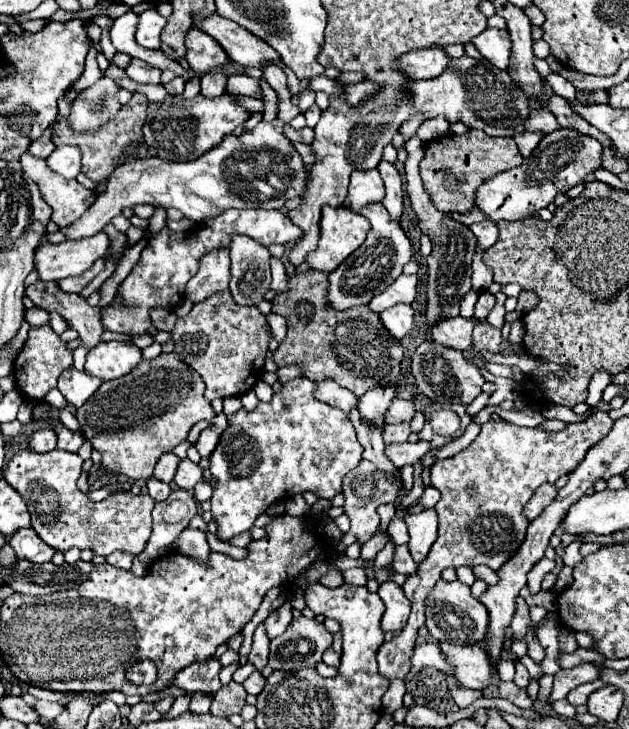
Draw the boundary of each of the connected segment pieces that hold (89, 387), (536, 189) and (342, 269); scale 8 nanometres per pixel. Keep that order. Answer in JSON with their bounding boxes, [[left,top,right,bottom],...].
[[58,367,102,407],[476,129,602,221],[328,203,412,309]]

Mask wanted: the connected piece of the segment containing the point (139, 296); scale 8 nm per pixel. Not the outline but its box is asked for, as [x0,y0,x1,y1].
[104,209,306,335]

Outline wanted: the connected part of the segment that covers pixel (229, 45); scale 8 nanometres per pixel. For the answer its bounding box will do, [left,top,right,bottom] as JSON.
[194,13,282,67]

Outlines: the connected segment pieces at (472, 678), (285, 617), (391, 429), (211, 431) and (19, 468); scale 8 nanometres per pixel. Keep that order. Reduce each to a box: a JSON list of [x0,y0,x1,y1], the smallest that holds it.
[[440,643,502,691],[264,601,294,639],[384,423,410,445],[196,413,228,459],[4,449,154,555]]

